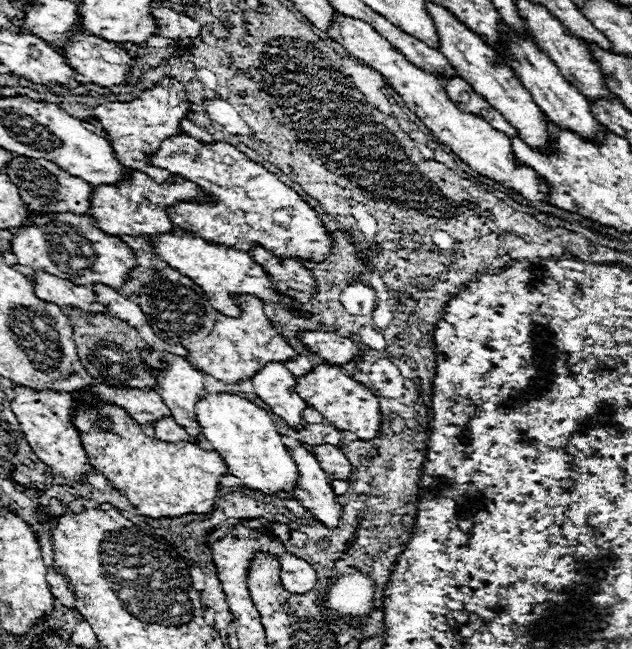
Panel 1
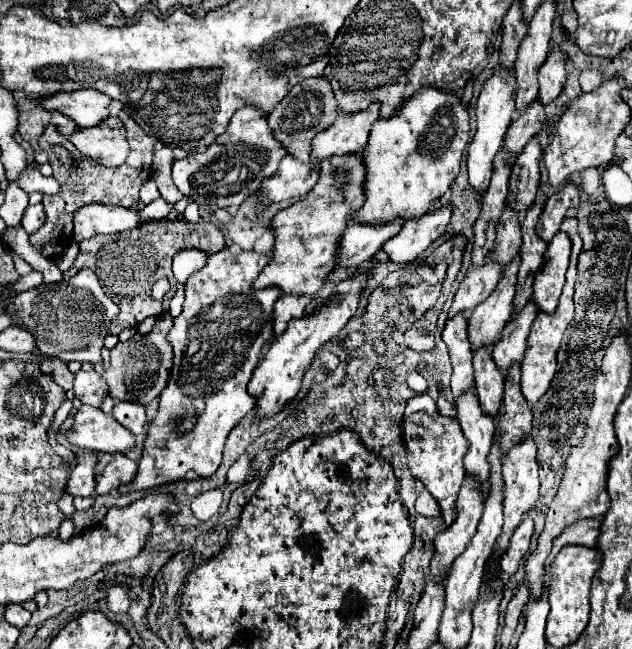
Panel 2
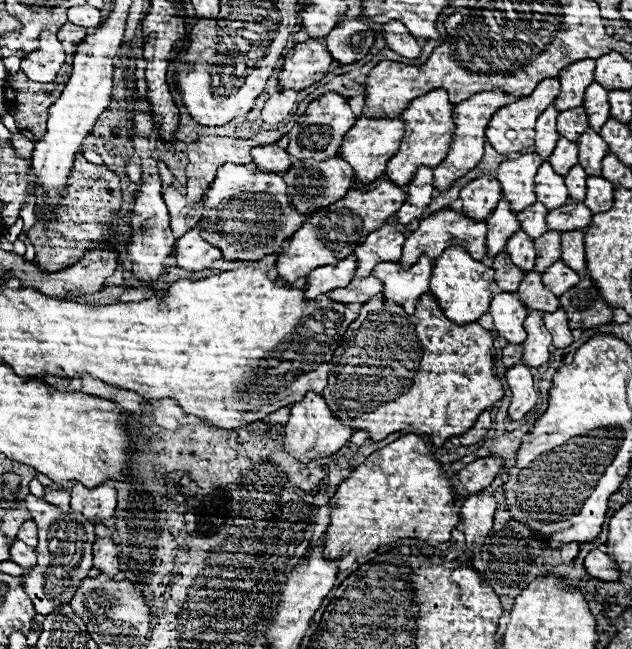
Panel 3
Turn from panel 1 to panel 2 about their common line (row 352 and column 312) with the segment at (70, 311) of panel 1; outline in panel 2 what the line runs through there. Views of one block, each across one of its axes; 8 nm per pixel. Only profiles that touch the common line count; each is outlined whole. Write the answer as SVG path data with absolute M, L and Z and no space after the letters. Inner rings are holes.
M308 78L296 84L288 96L268 114L268 126L274 134L274 138L286 148L286 152L294 158L298 158L304 164L310 164L310 142L312 138L326 130L338 116L334 92L326 78Z

